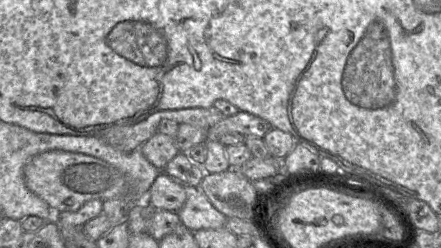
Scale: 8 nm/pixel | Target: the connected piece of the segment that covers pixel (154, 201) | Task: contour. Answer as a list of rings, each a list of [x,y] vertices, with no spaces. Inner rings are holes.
[[[161,172],[151,185],[145,200],[157,210],[178,212],[186,201],[185,186]]]

